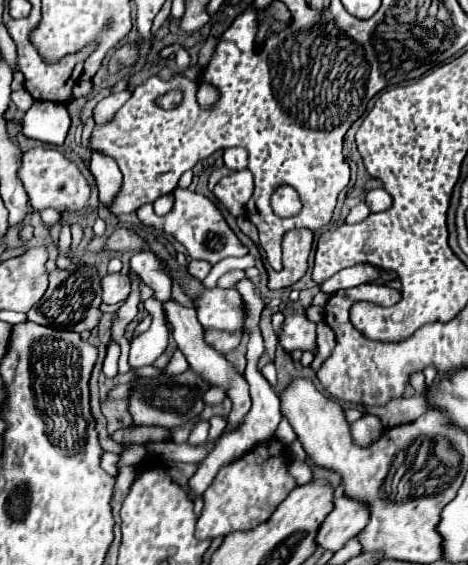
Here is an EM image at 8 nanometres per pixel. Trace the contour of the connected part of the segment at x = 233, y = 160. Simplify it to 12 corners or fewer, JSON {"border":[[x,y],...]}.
{"border":[[227,148],[223,154],[229,170],[247,168],[247,150]]}

